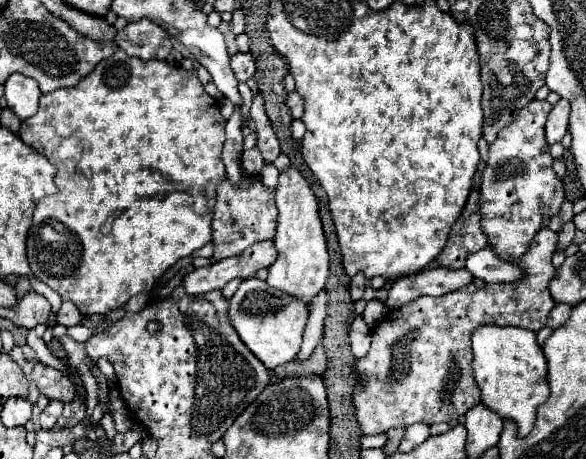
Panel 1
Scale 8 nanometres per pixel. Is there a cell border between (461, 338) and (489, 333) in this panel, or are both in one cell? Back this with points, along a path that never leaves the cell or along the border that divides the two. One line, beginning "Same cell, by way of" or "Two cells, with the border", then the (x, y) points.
Two cells, with the border (481, 390), (475, 380), (472, 367), (472, 333), (481, 324), (488, 323), (498, 324), (499, 326), (518, 326), (519, 328), (526, 328), (536, 333)

